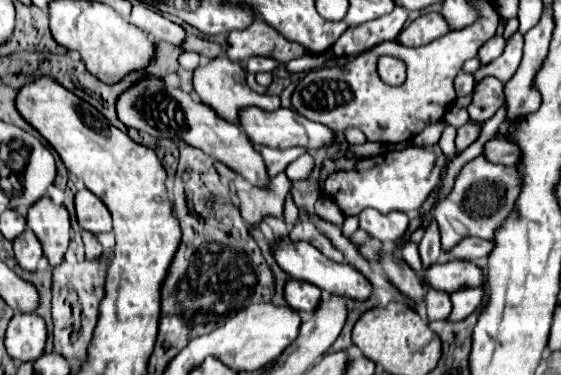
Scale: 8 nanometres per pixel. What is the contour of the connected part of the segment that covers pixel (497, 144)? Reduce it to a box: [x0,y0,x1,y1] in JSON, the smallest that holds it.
[482,138,520,166]

